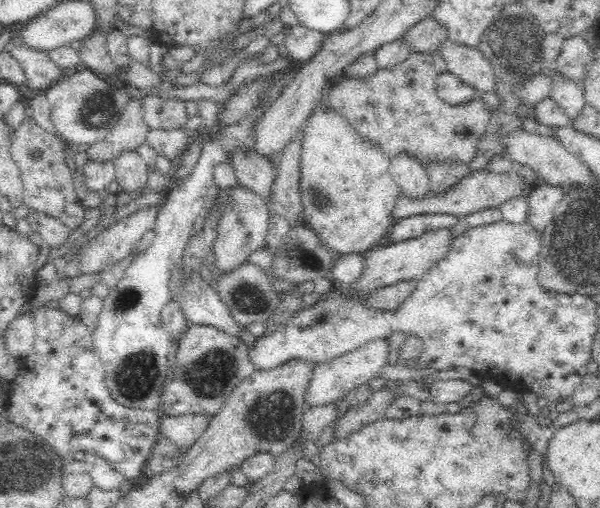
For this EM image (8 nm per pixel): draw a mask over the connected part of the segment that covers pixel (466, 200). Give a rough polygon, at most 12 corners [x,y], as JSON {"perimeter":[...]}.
{"perimeter":[[471,171],[454,186],[397,195],[395,220],[422,213],[464,217],[536,185]]}

